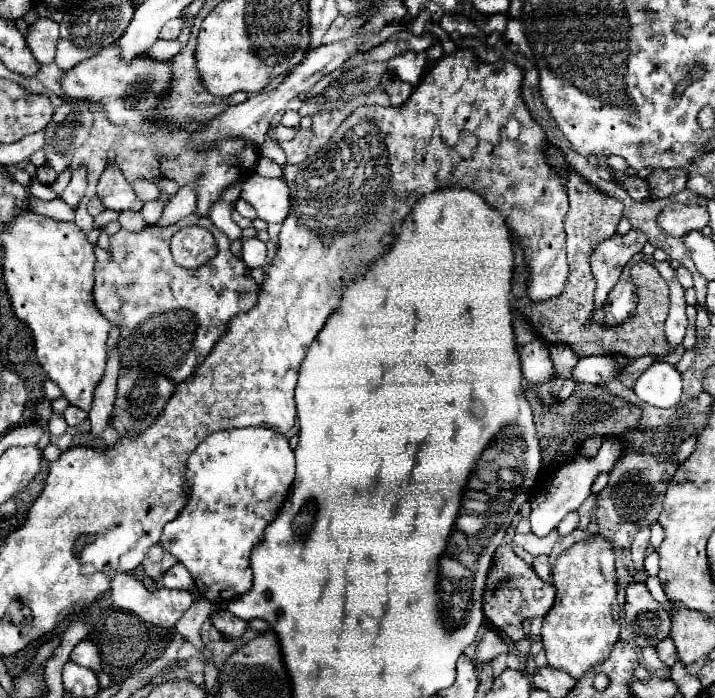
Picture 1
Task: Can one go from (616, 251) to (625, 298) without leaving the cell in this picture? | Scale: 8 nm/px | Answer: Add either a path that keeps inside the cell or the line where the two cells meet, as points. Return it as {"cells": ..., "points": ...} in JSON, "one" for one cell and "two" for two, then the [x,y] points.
{"cells":"two","points":[[603,307],[608,293],[616,286],[624,267],[638,253],[642,252]]}

